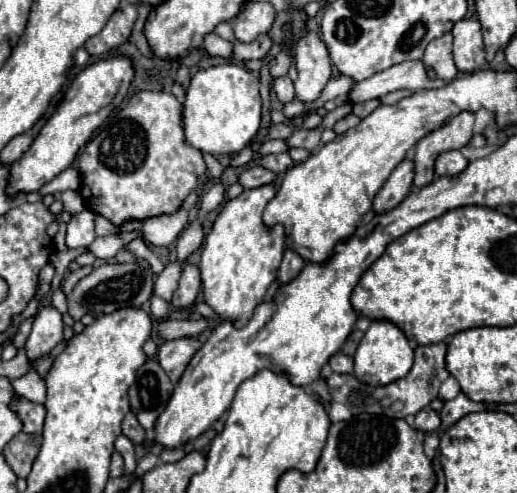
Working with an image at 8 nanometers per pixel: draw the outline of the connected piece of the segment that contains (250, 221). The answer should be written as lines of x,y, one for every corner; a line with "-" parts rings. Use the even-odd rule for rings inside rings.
263,185
251,191
245,189
239,197
225,203
223,211
213,223
211,233
203,243
199,263
203,279
203,299
221,319
231,321
237,329
247,325
253,309
263,301
263,295
275,281
277,269
283,259
283,227
275,225
269,229
261,221
263,209
273,199
273,195
273,185

